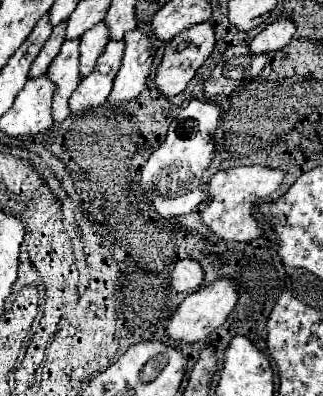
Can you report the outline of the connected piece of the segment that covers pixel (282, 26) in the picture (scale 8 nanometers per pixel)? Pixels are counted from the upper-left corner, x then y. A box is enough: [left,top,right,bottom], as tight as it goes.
[249,18,295,54]

